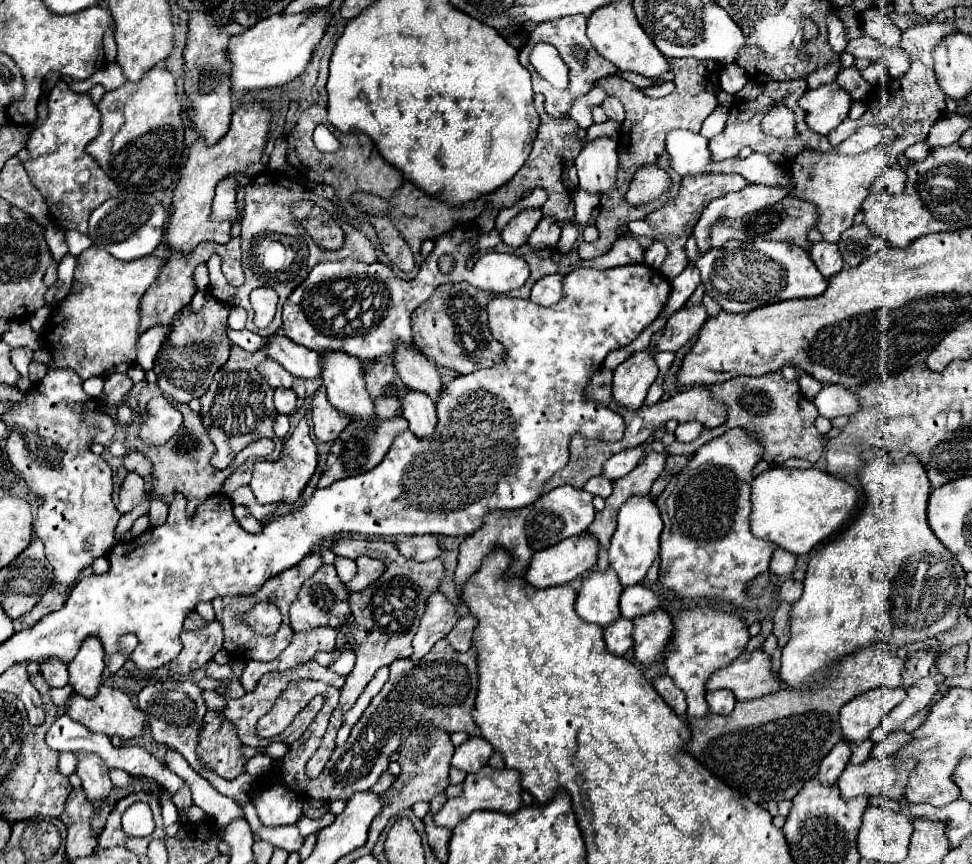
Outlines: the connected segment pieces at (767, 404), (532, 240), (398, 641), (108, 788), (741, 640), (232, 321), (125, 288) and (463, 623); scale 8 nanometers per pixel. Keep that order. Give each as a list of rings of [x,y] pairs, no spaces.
[[[779,371],[777,373],[767,373],[763,377],[735,377],[731,381],[711,385],[707,389],[717,399],[725,401],[725,405],[729,409],[729,419],[721,427],[703,429],[703,433],[693,443],[675,441],[675,443],[667,445],[665,451],[669,455],[691,457],[707,441],[723,435],[725,431],[729,431],[733,427],[743,427],[747,431],[755,431],[761,437],[761,441],[765,445],[763,459],[771,467],[779,467],[779,465],[783,465],[783,461],[791,459],[791,457],[807,459],[811,463],[819,461],[819,457],[823,453],[823,435],[815,427],[815,419],[819,417],[819,411],[817,411],[815,403],[809,401],[799,391],[799,385],[791,383],[791,381],[785,381],[785,377]]]
[[[541,219],[539,225],[535,227],[535,231],[531,233],[529,237],[529,245],[535,247],[535,249],[541,249],[541,247],[557,247],[557,241],[559,241],[559,235],[561,235],[561,227],[553,221],[553,219]]]
[[[345,536],[333,544],[332,551],[337,556],[353,560],[363,555],[371,558],[377,557],[377,559],[383,559],[387,569],[375,583],[371,583],[371,587],[349,595],[351,613],[353,613],[353,625],[349,629],[349,641],[355,641],[359,645],[357,651],[355,651],[357,661],[355,661],[355,667],[347,675],[347,681],[345,681],[345,685],[341,689],[339,705],[331,713],[329,727],[327,727],[327,731],[323,735],[323,741],[321,741],[319,749],[315,751],[315,755],[305,765],[305,771],[307,771],[307,775],[311,779],[317,779],[321,775],[327,759],[331,757],[331,751],[335,749],[335,737],[337,737],[337,731],[343,725],[343,715],[355,705],[357,697],[363,693],[365,685],[373,679],[375,671],[379,667],[383,667],[383,665],[393,663],[395,659],[411,657],[411,653],[413,653],[411,639],[413,639],[413,635],[415,635],[415,631],[419,627],[419,621],[423,617],[427,599],[431,597],[431,593],[439,591],[439,585],[441,585],[441,581],[445,577],[445,565],[443,565],[441,559],[433,559],[433,561],[427,561],[427,563],[417,563],[413,559],[405,559],[393,543],[385,543],[385,541],[366,541]]]
[[[77,753],[77,757],[79,757],[77,775],[83,781],[83,791],[87,799],[93,803],[97,811],[101,801],[113,791],[113,783],[109,779],[109,767],[103,763],[103,759],[99,759],[99,755]]]
[[[685,609],[677,615],[675,629],[671,633],[671,643],[665,649],[665,667],[667,675],[683,689],[687,697],[687,719],[707,717],[709,707],[705,703],[705,683],[715,669],[729,665],[735,657],[741,655],[749,643],[749,631],[741,619],[733,613],[717,613],[713,609]]]
[[[233,307],[229,313],[229,319],[227,319],[229,329],[243,329],[245,321],[247,321],[247,313],[241,307]]]
[[[99,247],[85,249],[75,267],[73,289],[47,325],[45,343],[53,357],[49,365],[71,367],[81,379],[125,373],[137,359],[141,297],[159,279],[161,267],[165,261],[155,255],[125,263]]]
[[[471,613],[463,615],[459,619],[459,623],[455,625],[455,629],[447,635],[453,649],[457,649],[457,651],[471,649],[473,647],[473,631],[475,631],[475,627],[477,627],[477,619]]]

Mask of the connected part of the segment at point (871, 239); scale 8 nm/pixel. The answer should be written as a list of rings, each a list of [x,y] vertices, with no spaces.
[[[863,223],[849,227],[837,243],[841,257],[849,267],[859,265],[865,257],[877,253],[885,245],[887,241],[881,235],[875,235],[875,231],[867,229]]]

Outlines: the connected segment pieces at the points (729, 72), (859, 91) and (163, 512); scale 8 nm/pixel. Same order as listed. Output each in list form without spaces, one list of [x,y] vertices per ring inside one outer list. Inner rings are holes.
[[[731,64],[731,67],[725,67],[721,71],[719,85],[721,85],[723,91],[735,95],[747,83],[748,79],[748,75],[743,68],[737,67],[737,64]]]
[[[855,67],[841,69],[837,75],[837,83],[851,95],[853,101],[865,101],[871,91],[871,85],[861,77],[861,73]]]
[[[153,497],[149,501],[149,521],[151,521],[151,527],[157,527],[157,525],[163,525],[165,519],[167,519],[167,503],[163,503],[161,499]]]

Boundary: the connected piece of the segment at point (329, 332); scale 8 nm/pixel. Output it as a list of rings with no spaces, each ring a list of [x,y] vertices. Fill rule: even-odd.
[[[455,229],[435,239],[435,249],[425,259],[413,281],[395,277],[387,265],[367,265],[353,257],[339,261],[323,261],[313,267],[309,277],[287,297],[283,305],[283,325],[291,341],[319,351],[343,351],[359,359],[375,359],[391,355],[399,343],[413,345],[411,313],[425,303],[443,283],[465,281],[467,261],[477,249],[479,229]],[[451,253],[455,257],[453,275],[439,271],[439,257]]]

